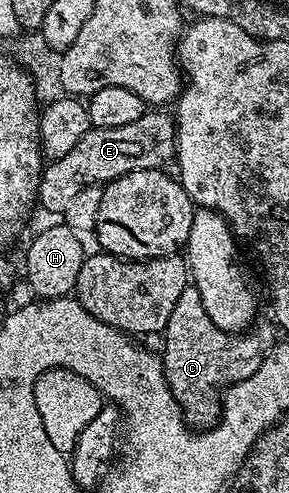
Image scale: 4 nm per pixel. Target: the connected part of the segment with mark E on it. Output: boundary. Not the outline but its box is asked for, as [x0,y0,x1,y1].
[39,109,176,212]

